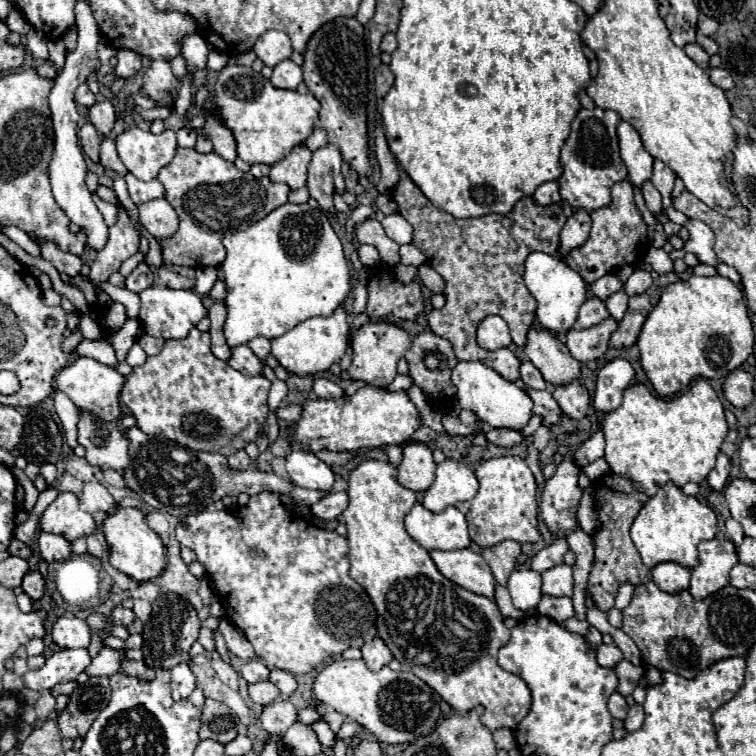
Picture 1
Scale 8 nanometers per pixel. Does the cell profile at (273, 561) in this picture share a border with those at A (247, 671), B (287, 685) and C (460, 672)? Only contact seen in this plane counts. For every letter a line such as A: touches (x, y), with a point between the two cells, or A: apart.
A: touches (264, 662)
B: touches (283, 669)
C: touches (361, 586)

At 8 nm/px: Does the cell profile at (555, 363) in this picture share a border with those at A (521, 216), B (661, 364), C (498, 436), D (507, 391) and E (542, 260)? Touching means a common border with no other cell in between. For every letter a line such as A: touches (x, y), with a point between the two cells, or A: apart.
A: touches (527, 334)
B: apart
C: apart
D: apart
E: touches (549, 331)

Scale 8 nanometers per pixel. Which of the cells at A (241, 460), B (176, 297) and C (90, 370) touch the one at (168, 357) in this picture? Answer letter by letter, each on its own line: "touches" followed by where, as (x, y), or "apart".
A: touches (235, 452)
B: touches (181, 338)
C: touches (121, 389)

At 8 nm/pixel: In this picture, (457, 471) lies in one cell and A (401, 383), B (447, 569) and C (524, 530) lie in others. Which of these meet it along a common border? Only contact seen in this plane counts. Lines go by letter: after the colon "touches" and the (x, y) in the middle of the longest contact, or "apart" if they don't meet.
A: apart
B: apart
C: touches (475, 494)

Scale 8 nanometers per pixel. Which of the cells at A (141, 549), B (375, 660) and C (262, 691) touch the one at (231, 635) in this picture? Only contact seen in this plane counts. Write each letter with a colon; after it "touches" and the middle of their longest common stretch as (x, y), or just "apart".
A: apart
B: apart
C: apart

